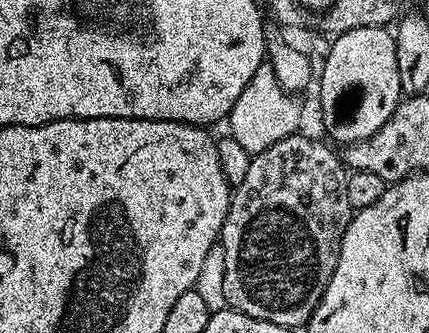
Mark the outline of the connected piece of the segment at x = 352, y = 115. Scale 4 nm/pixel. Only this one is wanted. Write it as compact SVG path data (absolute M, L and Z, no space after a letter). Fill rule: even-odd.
M354 28L354 32L335 35L331 39L328 58L318 78L318 84L320 118L324 121L325 132L333 138L333 143L351 144L374 136L374 132L378 132L378 128L382 128L382 124L390 120L390 116L402 100L395 33L388 28Z

